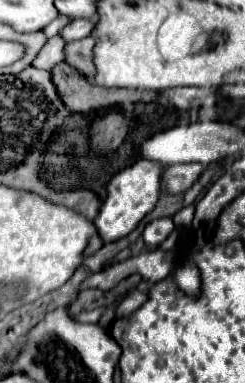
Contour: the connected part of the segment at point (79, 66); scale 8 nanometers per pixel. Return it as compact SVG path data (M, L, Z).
M87 36L75 42L69 42L65 48L65 62L79 72L83 78L91 78L91 72L95 72L95 66L91 64L91 48L95 46L95 38Z

